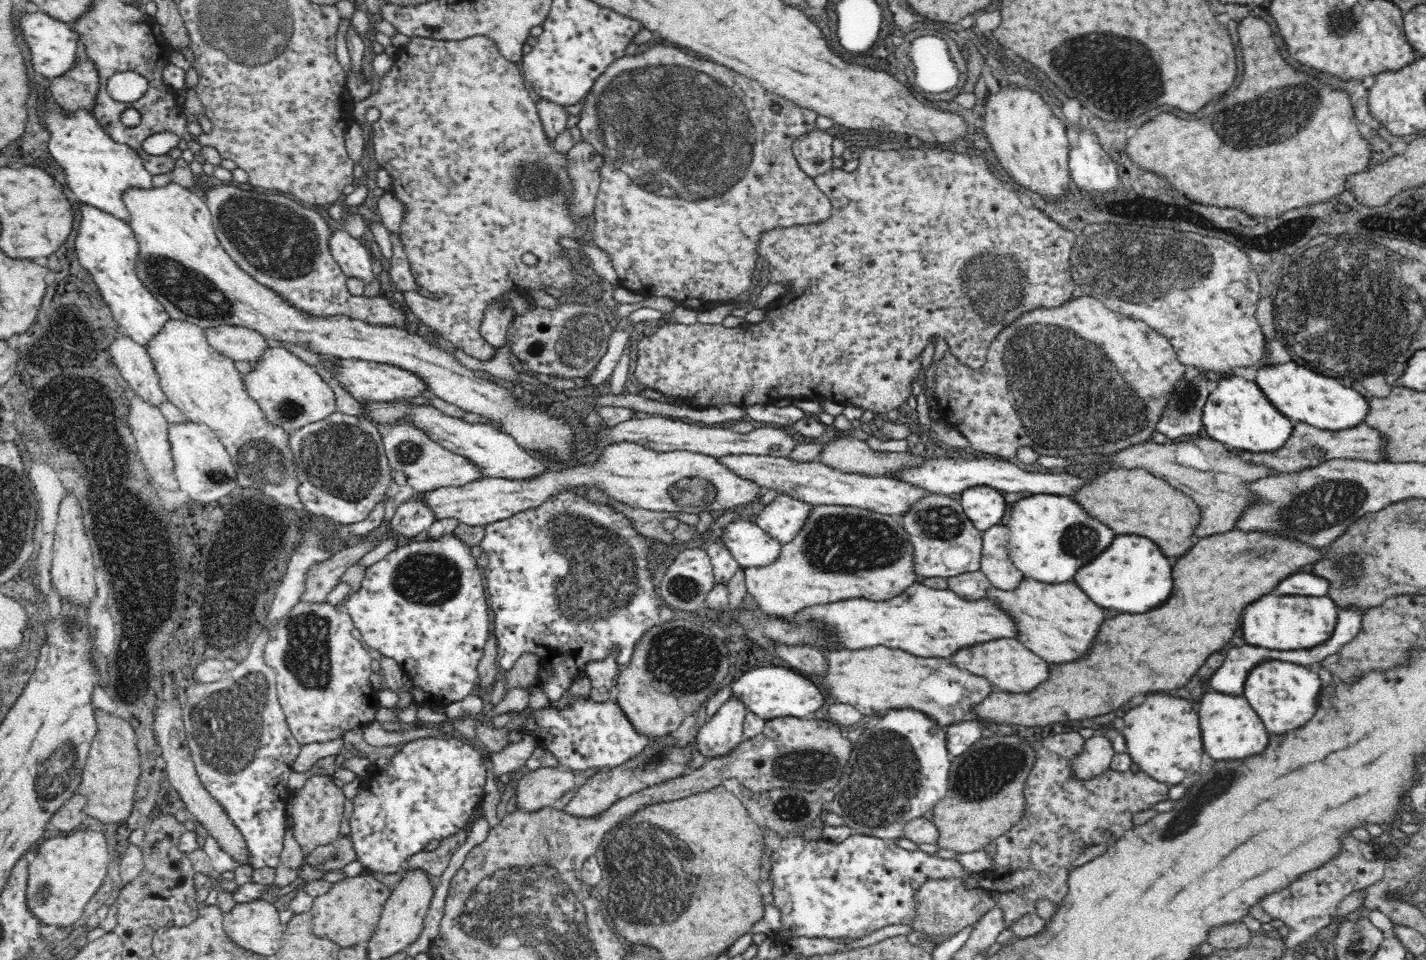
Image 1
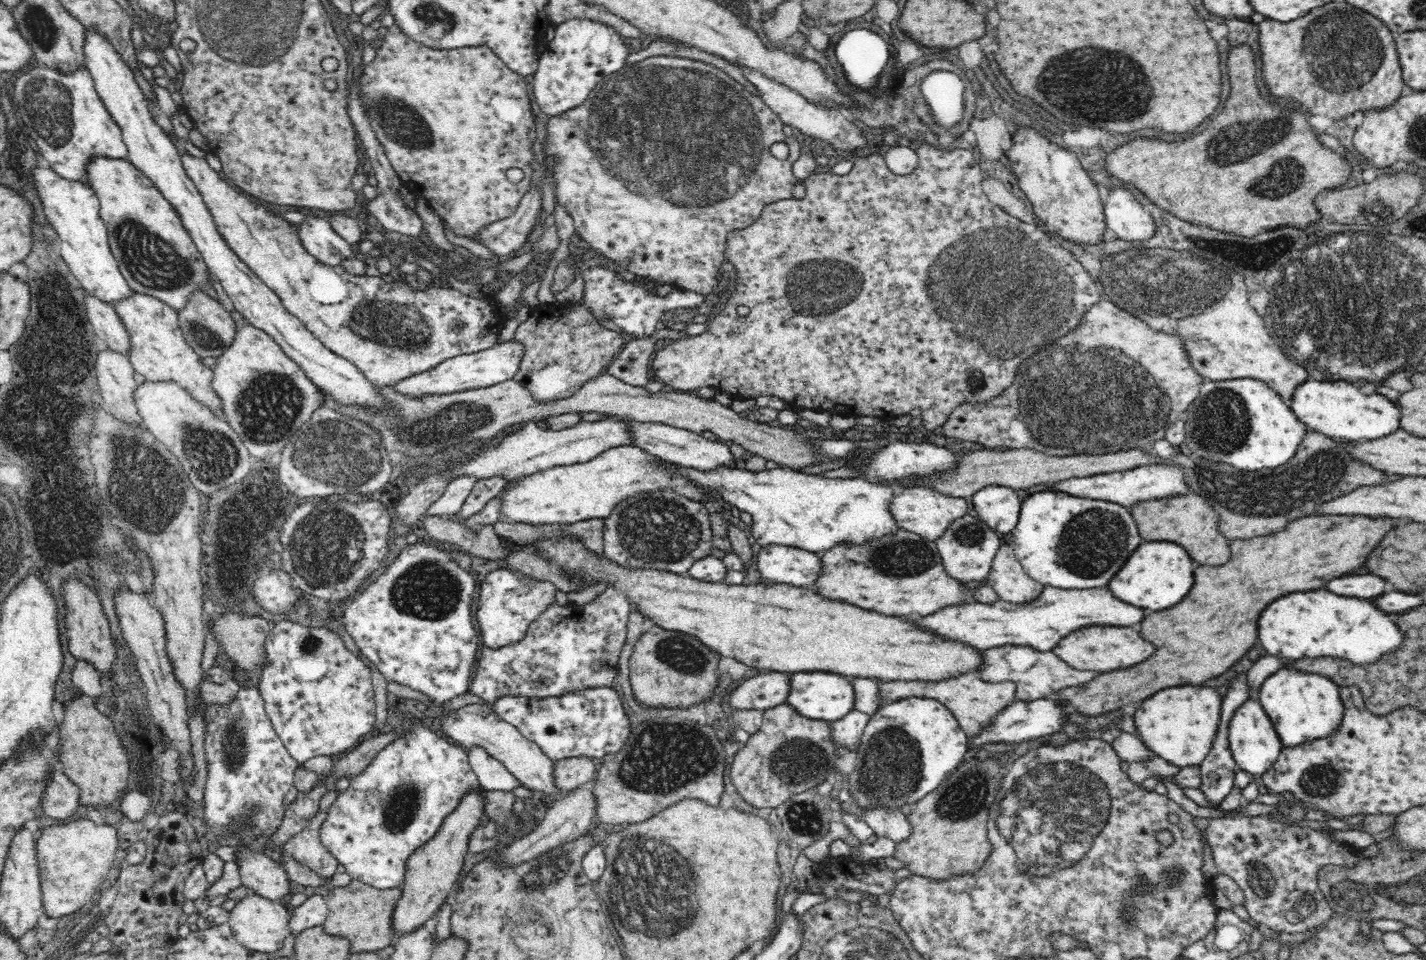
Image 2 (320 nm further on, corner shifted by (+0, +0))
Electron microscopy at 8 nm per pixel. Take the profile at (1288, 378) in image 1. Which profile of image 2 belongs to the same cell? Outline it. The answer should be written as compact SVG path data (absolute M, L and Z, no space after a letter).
M1308 377L1294 388L1289 400L1290 411L1300 422L1328 437L1332 442L1343 439L1363 441L1379 439L1398 429L1398 408L1376 394L1374 383L1358 383L1358 388L1348 382L1319 381Z

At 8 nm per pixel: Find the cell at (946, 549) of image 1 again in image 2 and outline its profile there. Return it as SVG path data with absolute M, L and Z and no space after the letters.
M966 513L957 519L951 520L940 536L934 540L938 549L939 558L946 574L951 579L966 583L971 580L985 580L1000 539L996 531L992 530L985 522L978 517Z

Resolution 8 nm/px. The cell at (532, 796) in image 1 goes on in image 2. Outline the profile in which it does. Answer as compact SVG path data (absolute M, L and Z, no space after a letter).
M573 757L554 762L552 782L563 794L579 787L590 786L595 778L596 767L588 758Z

